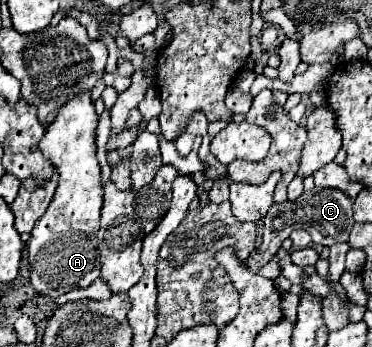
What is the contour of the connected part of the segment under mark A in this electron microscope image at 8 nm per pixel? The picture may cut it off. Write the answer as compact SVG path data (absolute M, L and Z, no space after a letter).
M81 91L71 97L55 121L47 127L39 149L59 171L59 187L55 197L45 211L45 215L35 225L29 247L31 263L31 287L39 295L57 299L59 295L71 291L73 287L89 287L91 281L99 277L99 241L95 233L99 231L103 187L101 187L101 165L97 161L97 123L95 103L91 101L91 91Z

